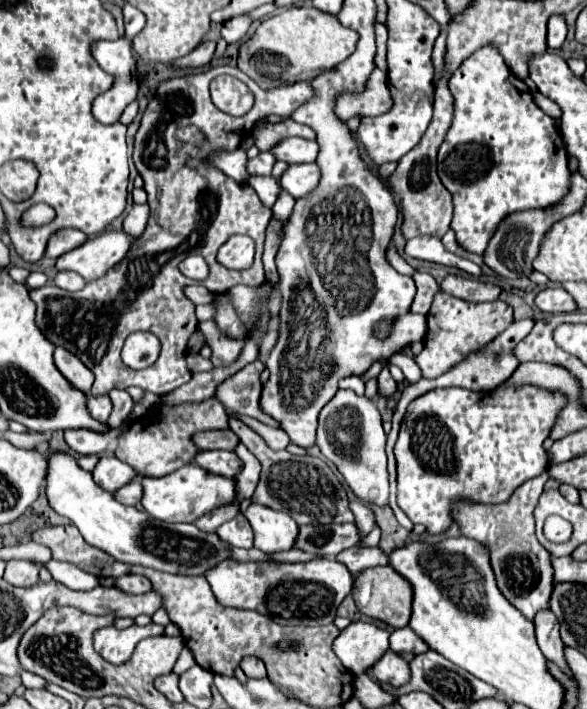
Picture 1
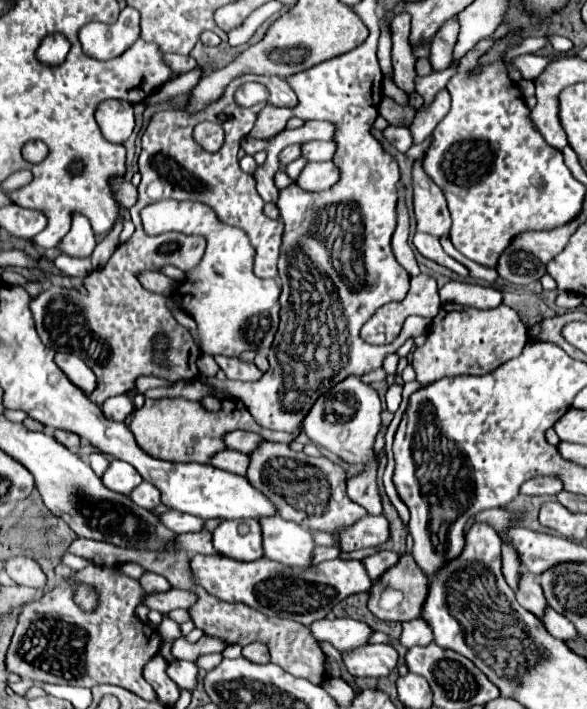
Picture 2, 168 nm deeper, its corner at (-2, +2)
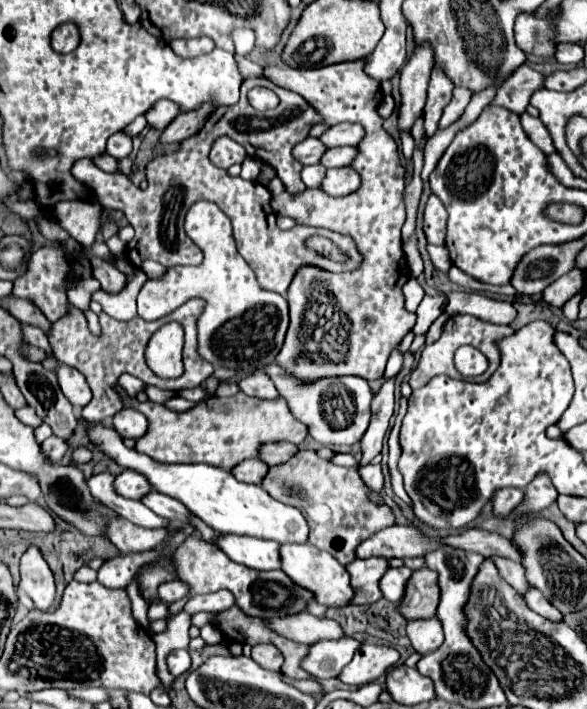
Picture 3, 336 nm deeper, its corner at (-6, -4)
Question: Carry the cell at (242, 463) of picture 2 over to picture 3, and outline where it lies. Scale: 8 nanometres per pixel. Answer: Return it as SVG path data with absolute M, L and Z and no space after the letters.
M258 458L244 460L244 462L240 462L238 466L232 468L232 474L234 474L236 480L250 482L250 484L260 484L262 478L266 476L266 472L268 472L268 466Z

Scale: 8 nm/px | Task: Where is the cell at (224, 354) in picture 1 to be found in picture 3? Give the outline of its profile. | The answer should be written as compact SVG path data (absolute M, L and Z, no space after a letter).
M256 370L250 376L238 380L238 388L246 396L254 396L254 398L276 398L278 396L274 382L262 370Z

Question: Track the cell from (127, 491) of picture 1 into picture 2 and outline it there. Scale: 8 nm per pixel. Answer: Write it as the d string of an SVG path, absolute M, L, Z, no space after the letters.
M142 482L138 488L132 490L130 498L134 500L134 504L146 508L146 510L154 510L160 506L160 490L156 486L150 486L150 482Z

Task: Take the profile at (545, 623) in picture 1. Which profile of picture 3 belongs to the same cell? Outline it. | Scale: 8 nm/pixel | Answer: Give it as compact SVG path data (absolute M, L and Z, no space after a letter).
M492 558L502 574L502 578L514 588L518 590L520 596L526 594L526 590L530 590L530 582L526 582L526 570L522 564L518 562L512 562L512 560L506 560L506 558Z

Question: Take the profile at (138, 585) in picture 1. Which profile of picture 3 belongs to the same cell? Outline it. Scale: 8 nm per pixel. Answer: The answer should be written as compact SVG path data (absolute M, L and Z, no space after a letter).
M172 580L172 582L166 582L164 586L160 586L160 588L158 588L158 594L160 594L160 600L162 600L164 604L172 604L172 602L184 598L184 596L188 594L188 588L186 588L182 582Z

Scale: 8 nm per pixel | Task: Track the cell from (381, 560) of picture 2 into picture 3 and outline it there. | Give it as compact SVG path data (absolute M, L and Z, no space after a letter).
M400 566L400 568L388 568L386 574L382 576L382 582L380 582L380 590L382 590L382 596L394 604L398 604L402 600L402 594L404 594L404 584L406 580L410 578L412 570L406 568L406 566Z

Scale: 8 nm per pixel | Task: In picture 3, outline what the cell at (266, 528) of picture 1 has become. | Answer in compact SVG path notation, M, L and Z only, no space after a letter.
M280 544L280 558L282 558L282 570L298 584L298 586L304 586L308 590L314 592L316 596L316 602L324 604L324 606L346 606L354 592L350 588L350 576L346 572L344 566L340 566L336 562L334 556L330 556L328 552L316 548L316 546L310 546L310 544Z

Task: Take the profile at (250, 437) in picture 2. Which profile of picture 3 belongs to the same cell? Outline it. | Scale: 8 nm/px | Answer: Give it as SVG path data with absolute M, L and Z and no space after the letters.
M268 442L264 446L258 446L258 456L268 466L276 466L276 464L286 462L290 456L294 456L296 450L298 448L292 446L290 442Z

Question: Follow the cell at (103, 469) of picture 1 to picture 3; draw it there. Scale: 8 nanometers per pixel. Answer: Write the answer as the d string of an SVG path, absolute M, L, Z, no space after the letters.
M124 470L122 474L116 476L116 480L114 480L114 490L116 490L120 496L124 496L124 498L140 500L142 496L146 496L146 494L152 490L152 486L150 486L150 482L148 482L142 474L138 474L138 472L134 472L134 470Z

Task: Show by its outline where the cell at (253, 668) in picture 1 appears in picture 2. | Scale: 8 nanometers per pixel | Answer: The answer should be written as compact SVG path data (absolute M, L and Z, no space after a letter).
M252 642L250 646L246 646L246 648L242 650L242 656L246 656L246 658L252 660L252 662L258 662L258 664L266 664L266 662L270 662L268 646L262 644L262 642Z

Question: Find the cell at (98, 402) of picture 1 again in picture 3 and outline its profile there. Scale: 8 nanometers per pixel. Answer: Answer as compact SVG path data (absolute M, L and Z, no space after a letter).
M124 408L112 418L112 426L122 438L140 438L146 432L148 422L136 408Z

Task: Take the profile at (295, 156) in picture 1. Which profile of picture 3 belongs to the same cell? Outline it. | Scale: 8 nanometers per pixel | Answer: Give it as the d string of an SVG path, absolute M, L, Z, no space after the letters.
M342 146L342 148L328 148L326 154L322 156L322 166L326 168L336 168L336 166L348 166L356 156L354 146Z

